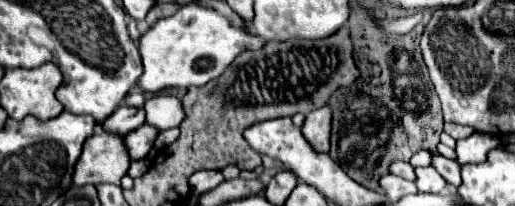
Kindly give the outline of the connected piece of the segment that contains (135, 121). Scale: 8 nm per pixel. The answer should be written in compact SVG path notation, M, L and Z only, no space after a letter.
M118 107L104 123L102 129L106 133L114 133L114 135L126 135L134 129L138 129L140 125L144 125L144 111L142 109L132 109L132 107Z

